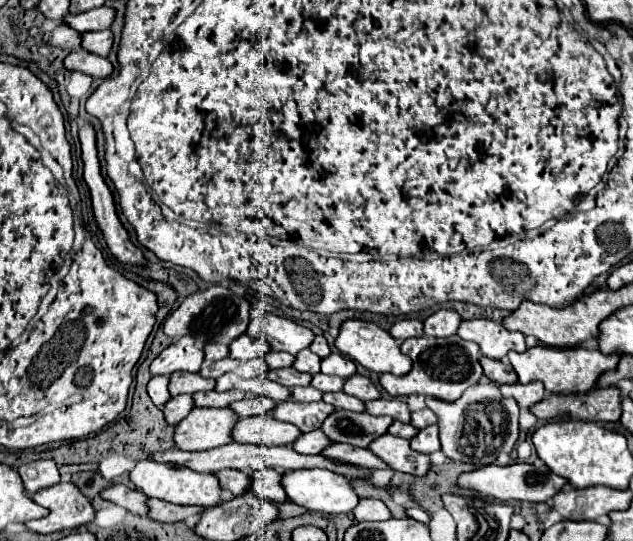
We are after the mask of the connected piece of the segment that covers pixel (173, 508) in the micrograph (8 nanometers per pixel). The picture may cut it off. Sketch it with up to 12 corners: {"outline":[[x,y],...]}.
{"outline":[[147,499],[147,515],[161,523],[185,521],[203,507]]}

